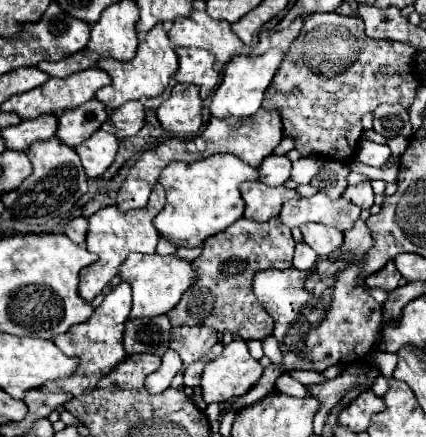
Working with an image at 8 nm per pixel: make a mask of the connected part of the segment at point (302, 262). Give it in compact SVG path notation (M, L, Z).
M298 242L296 250L294 250L294 268L298 270L308 270L312 268L312 264L316 264L318 254L306 244L306 242Z

